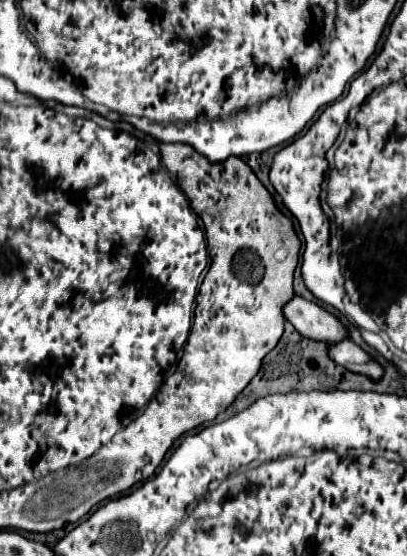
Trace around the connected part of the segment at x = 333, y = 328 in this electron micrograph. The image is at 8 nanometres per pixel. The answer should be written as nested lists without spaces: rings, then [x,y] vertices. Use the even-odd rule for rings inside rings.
[[[295,296],[285,304],[285,318],[297,328],[297,332],[311,340],[321,340],[325,344],[337,344],[349,338],[349,330],[331,312],[323,310],[315,302],[307,302]]]

